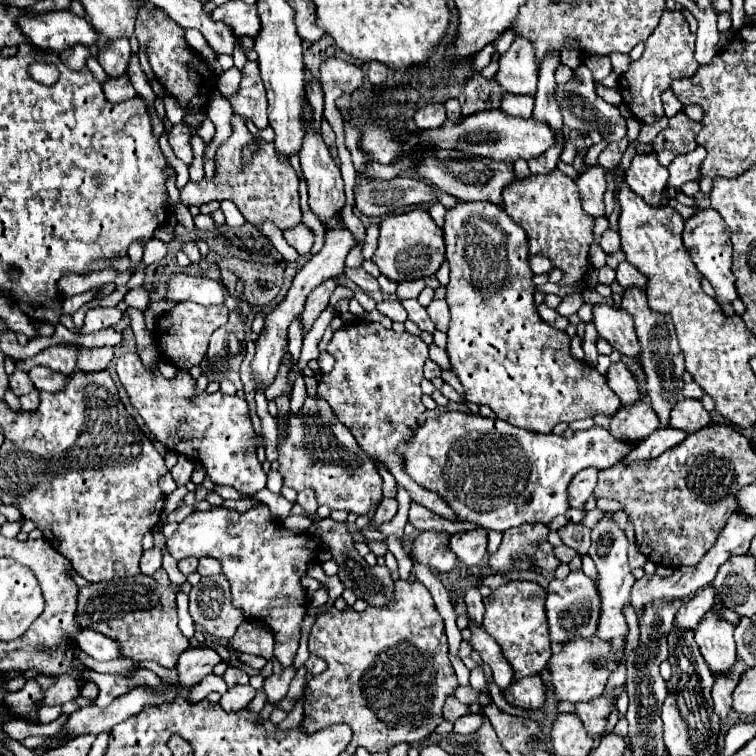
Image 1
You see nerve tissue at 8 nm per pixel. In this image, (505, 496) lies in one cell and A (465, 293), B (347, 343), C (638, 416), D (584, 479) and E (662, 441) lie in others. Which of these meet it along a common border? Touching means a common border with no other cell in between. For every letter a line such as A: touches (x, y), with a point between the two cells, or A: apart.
A: touches (520, 426)
B: touches (419, 483)
C: touches (619, 439)
D: touches (572, 479)
E: touches (626, 452)

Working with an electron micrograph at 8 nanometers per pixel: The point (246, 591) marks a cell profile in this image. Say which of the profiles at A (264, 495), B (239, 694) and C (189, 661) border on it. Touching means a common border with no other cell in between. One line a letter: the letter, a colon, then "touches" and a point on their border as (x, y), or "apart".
A: touches (270, 512)
B: apart
C: apart

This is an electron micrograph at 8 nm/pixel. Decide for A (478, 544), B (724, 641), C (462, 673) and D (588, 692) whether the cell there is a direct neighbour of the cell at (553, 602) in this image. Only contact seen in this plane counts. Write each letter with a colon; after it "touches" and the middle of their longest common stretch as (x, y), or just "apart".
A: apart
B: apart
C: apart
D: touches (577, 638)

